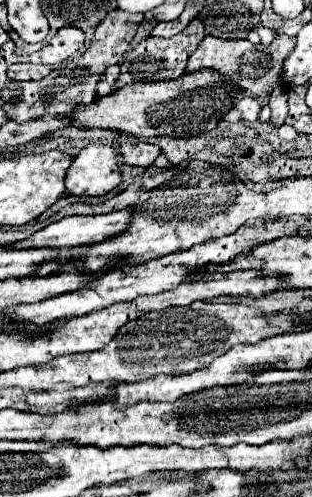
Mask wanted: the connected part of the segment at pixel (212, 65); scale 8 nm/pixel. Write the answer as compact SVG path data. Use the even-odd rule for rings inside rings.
M206 35L204 41L198 45L196 53L190 55L186 73L198 69L216 69L224 75L230 75L238 83L238 87L254 93L256 97L268 97L272 89L282 83L282 65L286 57L294 51L294 45L296 45L296 37L288 37L288 35L276 35L270 45L254 45L248 39L222 41Z

